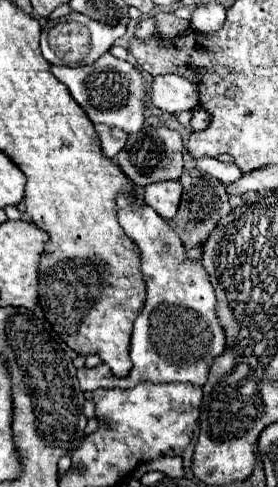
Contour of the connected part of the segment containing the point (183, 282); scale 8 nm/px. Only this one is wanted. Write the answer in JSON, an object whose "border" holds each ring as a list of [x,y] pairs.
{"border":[[[134,186],[130,196],[120,194],[116,200],[120,224],[142,252],[142,274],[148,288],[146,306],[136,318],[132,332],[130,354],[134,366],[128,378],[100,378],[100,364],[96,368],[80,368],[78,382],[84,392],[94,392],[96,388],[134,388],[140,382],[192,382],[202,386],[212,360],[226,348],[226,336],[214,312],[214,288],[206,272],[198,260],[186,258],[178,234],[144,204],[138,192],[142,192],[142,188]]]}

